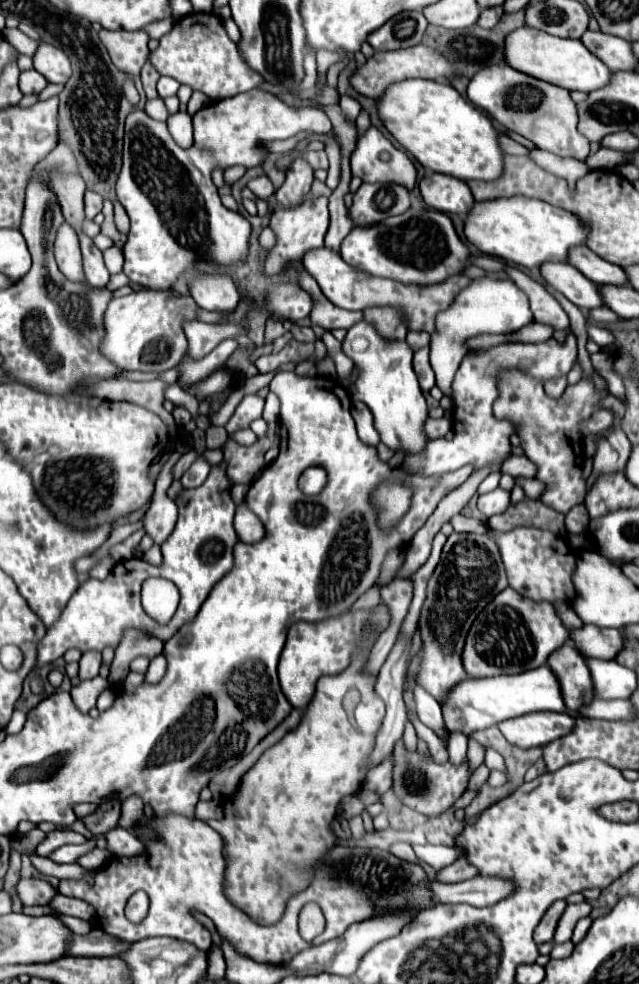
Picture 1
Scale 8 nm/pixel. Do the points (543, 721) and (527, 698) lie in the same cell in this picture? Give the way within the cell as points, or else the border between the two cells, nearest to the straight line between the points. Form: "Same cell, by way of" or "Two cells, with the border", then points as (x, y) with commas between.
Two cells, with the border (498, 725), (499, 722), (535, 712), (565, 713)

